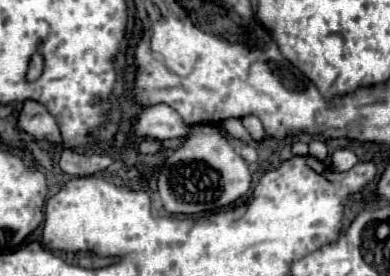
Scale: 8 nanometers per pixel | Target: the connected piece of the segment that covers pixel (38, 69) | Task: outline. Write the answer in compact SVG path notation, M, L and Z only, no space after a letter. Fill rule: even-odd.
M34 53L34 55L32 55L32 65L30 65L30 69L28 69L28 81L38 79L40 73L42 73L42 69L44 69L44 57L42 57L40 53Z

